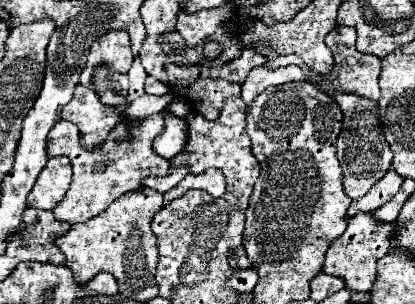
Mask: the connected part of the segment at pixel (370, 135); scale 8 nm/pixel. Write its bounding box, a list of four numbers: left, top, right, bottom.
[324,89,392,199]

